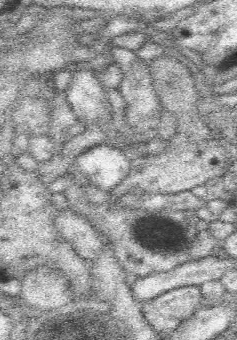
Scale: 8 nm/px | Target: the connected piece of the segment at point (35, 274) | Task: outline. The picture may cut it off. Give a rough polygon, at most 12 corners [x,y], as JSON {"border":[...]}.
{"border":[[39,266],[21,280],[25,306],[55,310],[73,300],[62,270]]}

